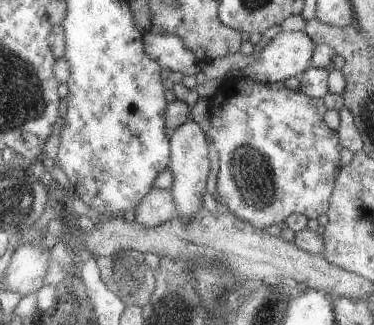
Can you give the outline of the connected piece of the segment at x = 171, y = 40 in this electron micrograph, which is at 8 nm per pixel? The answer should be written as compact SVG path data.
M148 30L143 34L142 47L148 59L155 61L162 69L182 75L195 75L201 70L199 57L186 49L178 36Z

